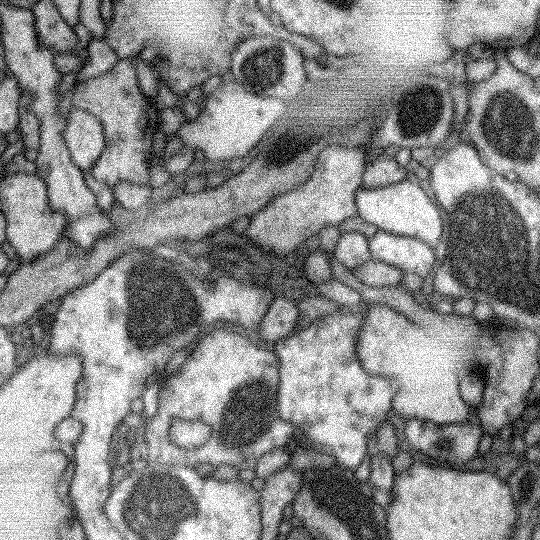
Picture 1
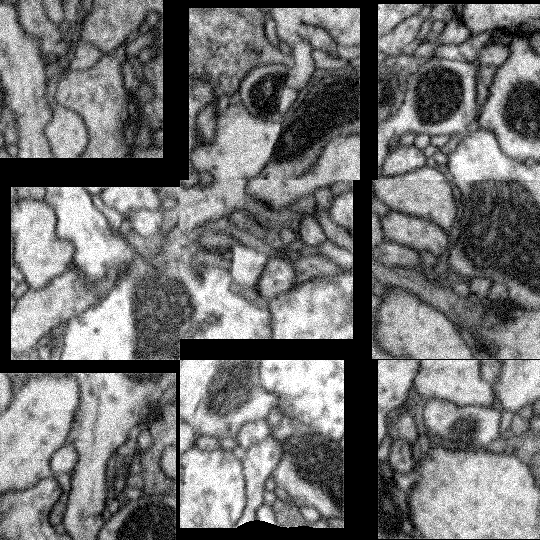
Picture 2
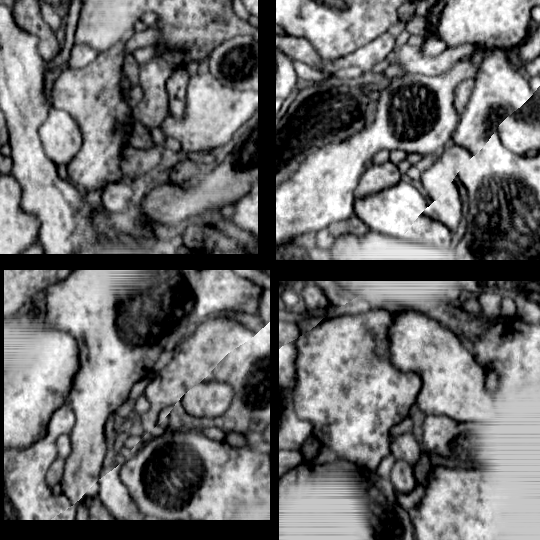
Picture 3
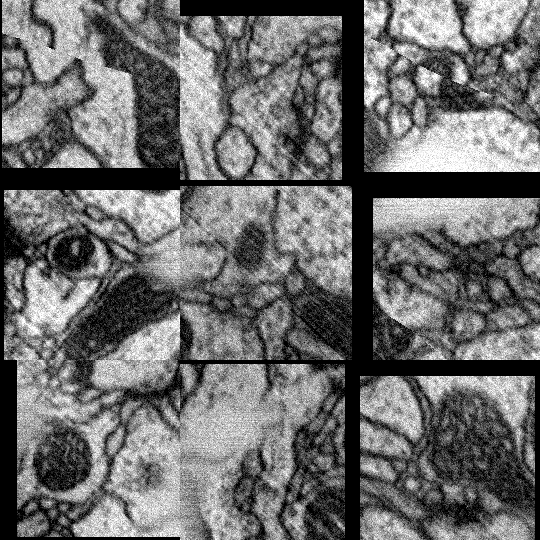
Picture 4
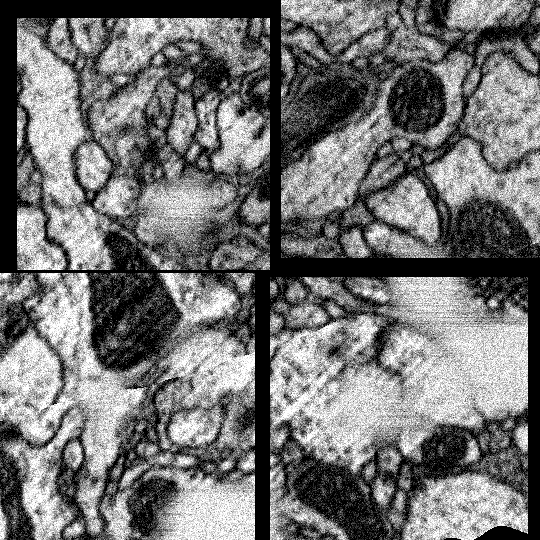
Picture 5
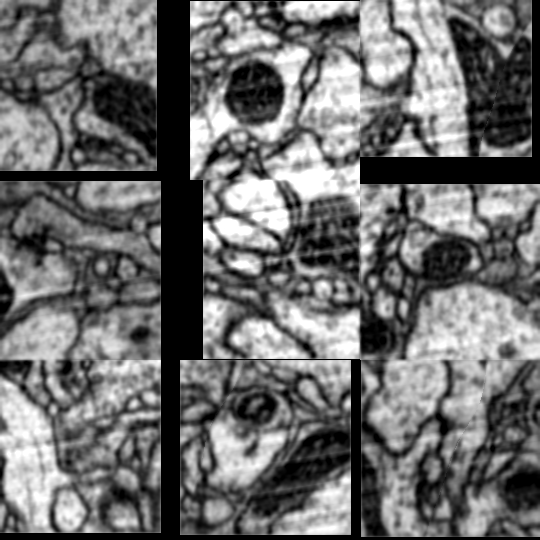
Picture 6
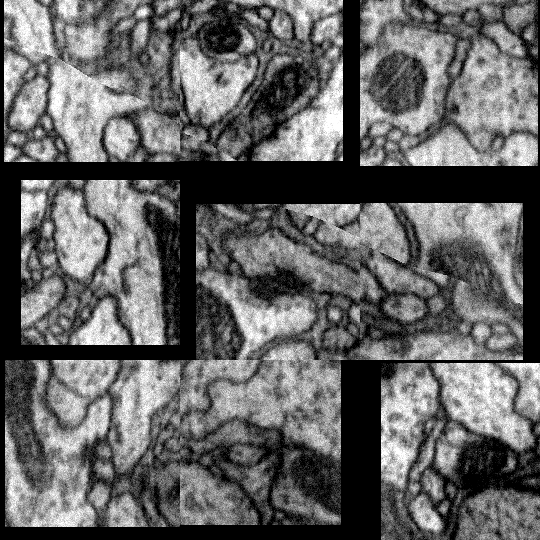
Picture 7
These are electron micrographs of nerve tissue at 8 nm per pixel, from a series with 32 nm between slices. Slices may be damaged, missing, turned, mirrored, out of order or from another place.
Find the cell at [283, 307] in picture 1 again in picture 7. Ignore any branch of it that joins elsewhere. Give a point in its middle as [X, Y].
[338, 338]

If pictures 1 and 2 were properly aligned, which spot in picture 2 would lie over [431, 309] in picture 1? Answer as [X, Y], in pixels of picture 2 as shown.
[444, 289]

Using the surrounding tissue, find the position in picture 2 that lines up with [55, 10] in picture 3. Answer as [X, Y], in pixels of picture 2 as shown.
[61, 9]

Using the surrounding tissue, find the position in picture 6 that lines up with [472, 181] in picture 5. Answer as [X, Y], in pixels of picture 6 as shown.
[309, 174]

